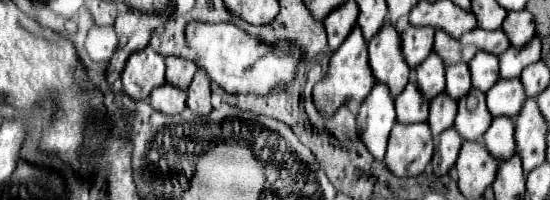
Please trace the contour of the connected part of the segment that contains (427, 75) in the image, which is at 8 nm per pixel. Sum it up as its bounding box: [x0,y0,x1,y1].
[416,52,446,98]

